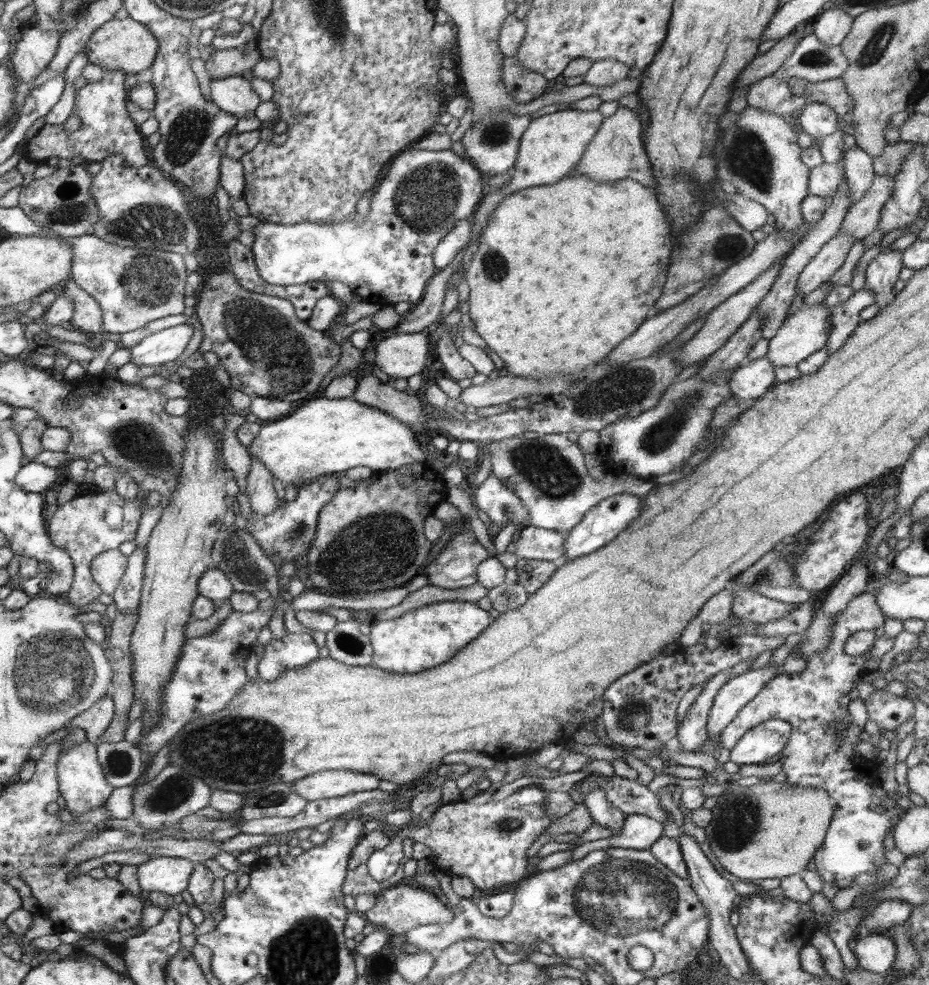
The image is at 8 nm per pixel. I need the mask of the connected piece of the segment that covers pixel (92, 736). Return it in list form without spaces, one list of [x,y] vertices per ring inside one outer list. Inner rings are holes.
[[[112,693],[100,699],[95,707],[91,707],[83,714],[76,716],[68,722],[64,728],[82,729],[86,731],[87,742],[97,745],[100,737],[111,727],[111,721],[115,717],[115,701]]]

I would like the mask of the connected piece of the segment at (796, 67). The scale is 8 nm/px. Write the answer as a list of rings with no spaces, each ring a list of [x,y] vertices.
[[[808,31],[797,44],[792,56],[779,68],[778,75],[822,82],[841,78],[848,65],[849,60],[840,45],[825,45]]]

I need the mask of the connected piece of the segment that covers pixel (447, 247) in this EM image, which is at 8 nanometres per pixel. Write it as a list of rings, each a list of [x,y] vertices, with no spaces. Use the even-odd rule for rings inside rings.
[[[460,220],[454,225],[452,231],[442,238],[433,252],[434,265],[439,271],[448,268],[460,250],[471,243],[472,228],[470,225],[468,220]]]

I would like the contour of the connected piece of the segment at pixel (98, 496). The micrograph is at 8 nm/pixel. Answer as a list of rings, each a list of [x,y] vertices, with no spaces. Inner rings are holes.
[[[114,488],[108,490],[87,490],[78,493],[73,499],[56,505],[57,510],[48,522],[48,536],[52,544],[63,548],[75,563],[75,576],[68,592],[64,594],[72,604],[88,606],[98,603],[98,596],[103,589],[95,581],[91,572],[91,563],[96,556],[106,551],[118,549],[122,542],[134,541],[137,528],[145,508],[145,490],[136,500],[127,500],[120,496]]]

